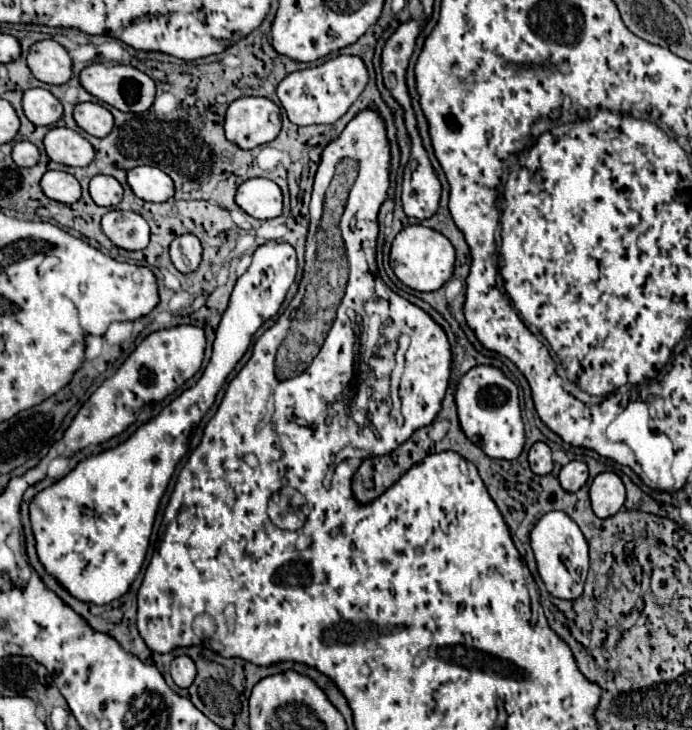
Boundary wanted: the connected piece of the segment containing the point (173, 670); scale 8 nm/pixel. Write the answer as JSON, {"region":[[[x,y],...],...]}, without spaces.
{"region":[[[186,655],[176,657],[170,665],[170,675],[178,687],[190,687],[194,681],[194,673],[196,673],[196,665]]]}

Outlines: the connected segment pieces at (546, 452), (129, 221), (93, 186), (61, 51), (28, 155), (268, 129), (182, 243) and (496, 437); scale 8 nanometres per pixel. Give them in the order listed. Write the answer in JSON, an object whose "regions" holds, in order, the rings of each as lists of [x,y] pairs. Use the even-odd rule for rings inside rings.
{"regions":[[[[546,443],[532,445],[528,453],[528,463],[534,475],[548,475],[552,471],[552,451]]],[[[108,211],[102,217],[102,231],[116,247],[128,251],[144,249],[150,237],[148,223],[132,211]]],[[[96,175],[90,181],[90,197],[100,207],[114,207],[122,201],[122,187],[114,177],[108,175]]],[[[52,39],[38,41],[30,47],[26,63],[32,75],[50,85],[62,85],[72,75],[72,61],[68,51]]],[[[20,141],[12,147],[12,161],[18,167],[32,167],[38,161],[38,149],[30,141]]],[[[240,97],[230,103],[224,119],[226,139],[240,149],[254,149],[278,137],[280,107],[266,97]]],[[[182,235],[170,243],[170,259],[180,273],[192,273],[198,269],[202,259],[202,247],[198,237]]],[[[490,365],[472,367],[456,387],[456,407],[462,431],[490,459],[516,459],[524,449],[524,425],[516,385]]]]}

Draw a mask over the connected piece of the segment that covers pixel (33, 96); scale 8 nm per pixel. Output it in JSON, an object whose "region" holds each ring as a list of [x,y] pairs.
{"region":[[[48,89],[24,91],[22,109],[34,125],[52,125],[62,117],[62,103]]]}

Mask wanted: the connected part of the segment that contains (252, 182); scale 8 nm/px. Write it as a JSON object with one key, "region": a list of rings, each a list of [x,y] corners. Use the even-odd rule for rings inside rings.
{"region":[[[248,179],[238,187],[236,203],[254,219],[274,219],[282,213],[282,191],[270,179]]]}

